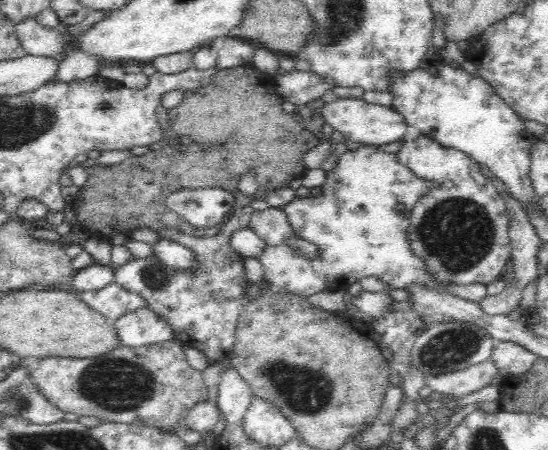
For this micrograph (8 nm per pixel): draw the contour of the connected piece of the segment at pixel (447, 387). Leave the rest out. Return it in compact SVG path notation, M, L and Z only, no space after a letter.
M490 359L478 366L464 370L447 372L437 376L425 375L423 386L433 392L443 392L443 394L457 396L457 399L461 399L465 395L487 387L497 372L496 363Z

